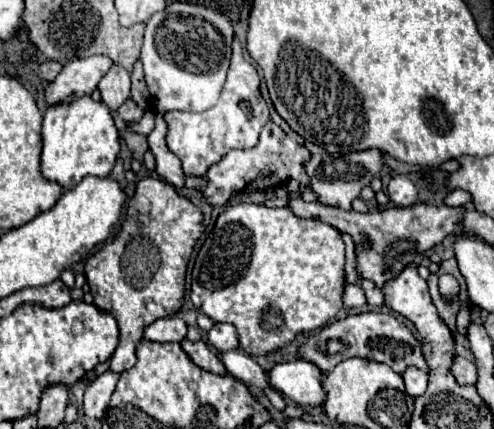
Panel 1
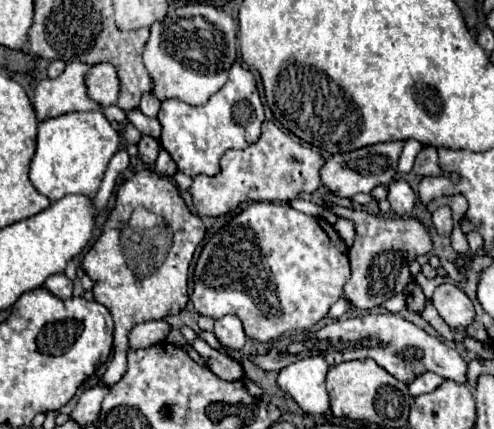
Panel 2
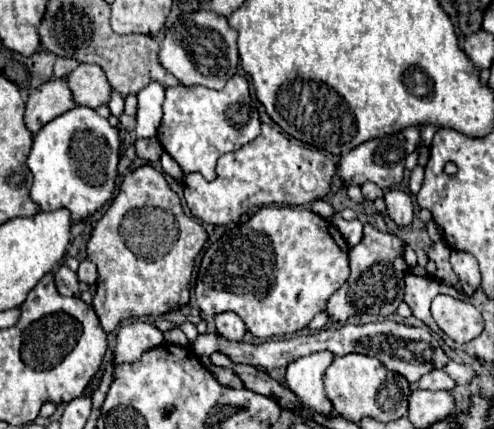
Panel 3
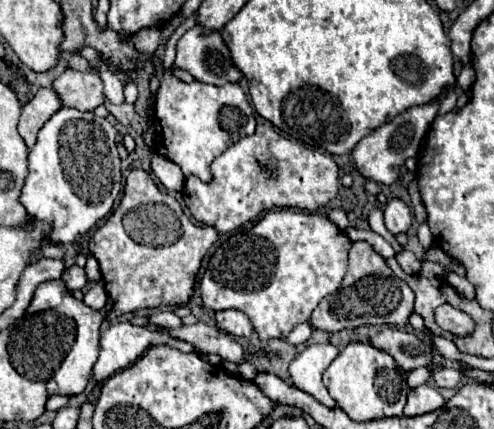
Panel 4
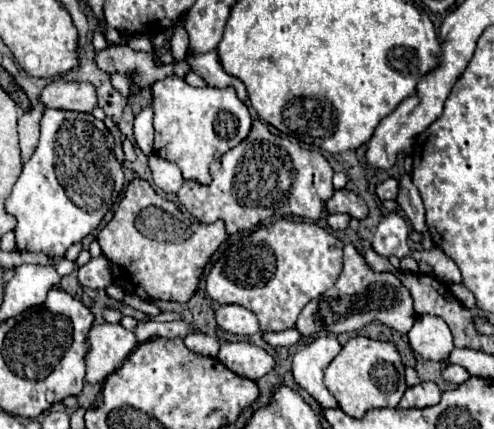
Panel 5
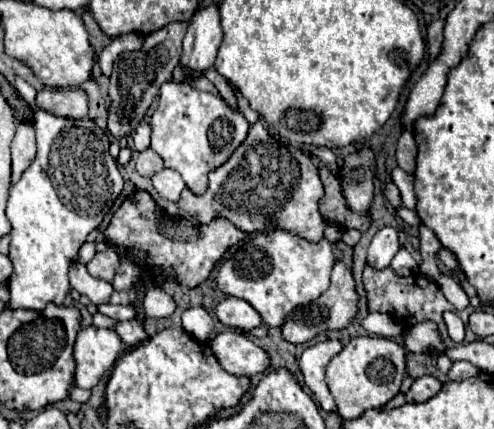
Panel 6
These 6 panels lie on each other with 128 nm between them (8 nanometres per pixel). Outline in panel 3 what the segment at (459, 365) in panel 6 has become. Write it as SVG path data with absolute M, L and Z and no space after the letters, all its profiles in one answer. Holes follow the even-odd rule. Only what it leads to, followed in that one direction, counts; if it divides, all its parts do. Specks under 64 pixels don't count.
M432 370L420 378L420 390L454 390L456 382L444 370Z

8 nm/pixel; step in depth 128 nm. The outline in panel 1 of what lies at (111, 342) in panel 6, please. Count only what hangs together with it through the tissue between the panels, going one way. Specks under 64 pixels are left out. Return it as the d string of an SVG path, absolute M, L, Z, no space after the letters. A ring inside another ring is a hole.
M170 316L152 322L146 328L144 338L152 342L182 342L186 338L186 332L188 332L186 322L178 316Z

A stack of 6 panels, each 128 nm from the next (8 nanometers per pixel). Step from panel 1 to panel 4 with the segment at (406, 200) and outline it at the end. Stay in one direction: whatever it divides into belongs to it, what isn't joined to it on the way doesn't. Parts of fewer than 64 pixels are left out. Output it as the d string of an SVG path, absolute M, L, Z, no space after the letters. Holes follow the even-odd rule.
M400 198L388 200L388 204L384 208L384 222L386 222L386 228L392 234L406 232L410 228L410 222L412 222L410 206L404 200L400 200Z

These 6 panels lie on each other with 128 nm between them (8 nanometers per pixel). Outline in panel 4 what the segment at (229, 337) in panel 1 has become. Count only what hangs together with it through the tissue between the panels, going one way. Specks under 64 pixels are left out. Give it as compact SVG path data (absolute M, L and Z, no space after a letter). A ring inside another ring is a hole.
M240 310L216 312L216 322L218 322L218 328L226 330L232 336L250 336L254 330L248 316Z

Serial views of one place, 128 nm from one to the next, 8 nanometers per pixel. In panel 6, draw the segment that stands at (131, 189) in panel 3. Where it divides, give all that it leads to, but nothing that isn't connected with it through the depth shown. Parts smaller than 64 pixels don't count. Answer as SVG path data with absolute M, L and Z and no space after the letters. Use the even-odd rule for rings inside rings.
M134 190L132 196L128 196L120 208L114 212L114 218L110 226L104 232L106 244L128 248L128 250L140 250L146 254L146 266L154 272L154 276L162 278L174 278L180 286L196 288L202 284L208 274L212 272L214 264L224 256L224 252L238 244L246 234L232 226L224 218L216 218L210 224L190 224L188 218L170 218L166 216L154 198L144 190Z

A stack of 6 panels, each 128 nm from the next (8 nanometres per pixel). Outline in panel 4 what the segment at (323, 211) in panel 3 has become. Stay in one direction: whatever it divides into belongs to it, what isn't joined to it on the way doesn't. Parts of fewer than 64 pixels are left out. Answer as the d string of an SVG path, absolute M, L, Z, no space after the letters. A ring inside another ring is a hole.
M342 209L331 210L328 213L328 218L341 230L344 230L350 226L355 226L355 222L349 221L346 212Z

